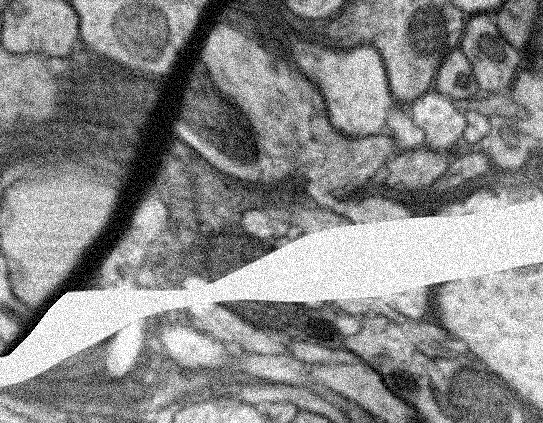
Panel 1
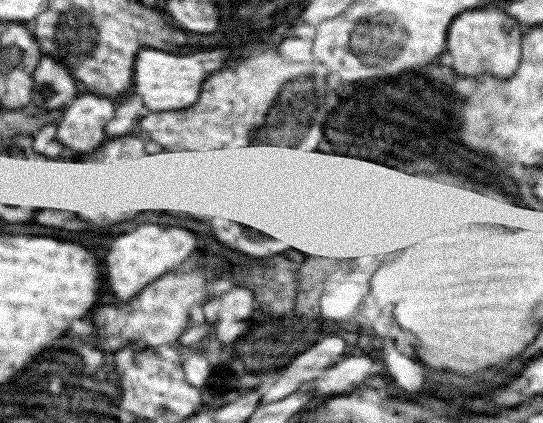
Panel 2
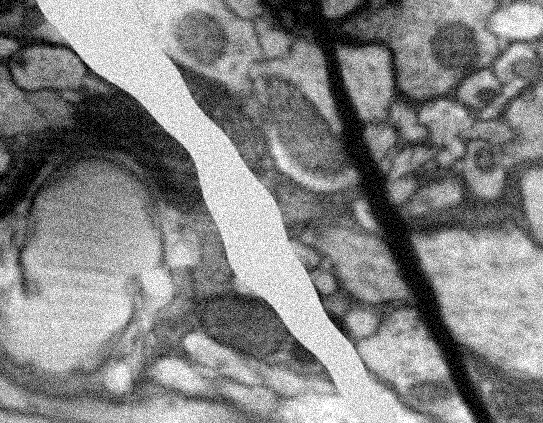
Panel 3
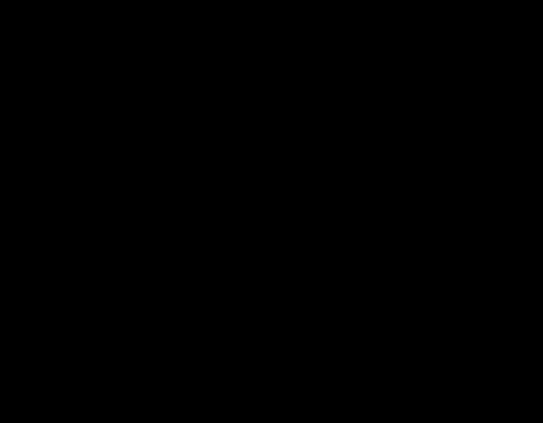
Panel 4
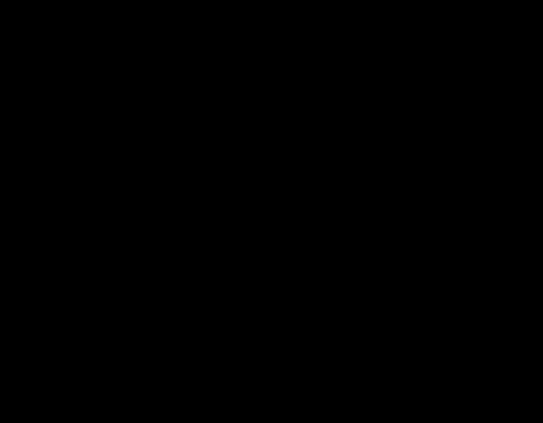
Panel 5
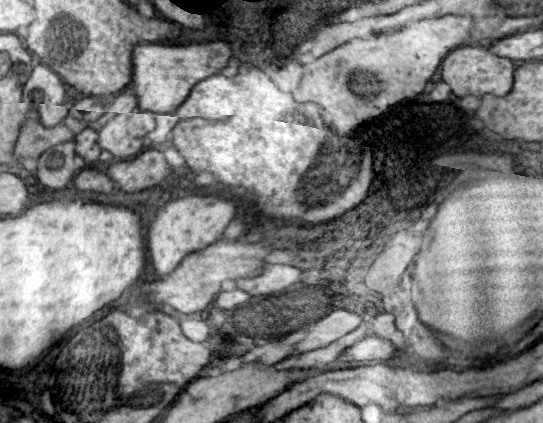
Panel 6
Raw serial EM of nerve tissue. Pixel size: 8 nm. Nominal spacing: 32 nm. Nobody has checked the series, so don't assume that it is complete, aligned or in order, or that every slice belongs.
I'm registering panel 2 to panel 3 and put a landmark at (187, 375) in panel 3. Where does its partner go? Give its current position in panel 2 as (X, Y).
(345, 371)

